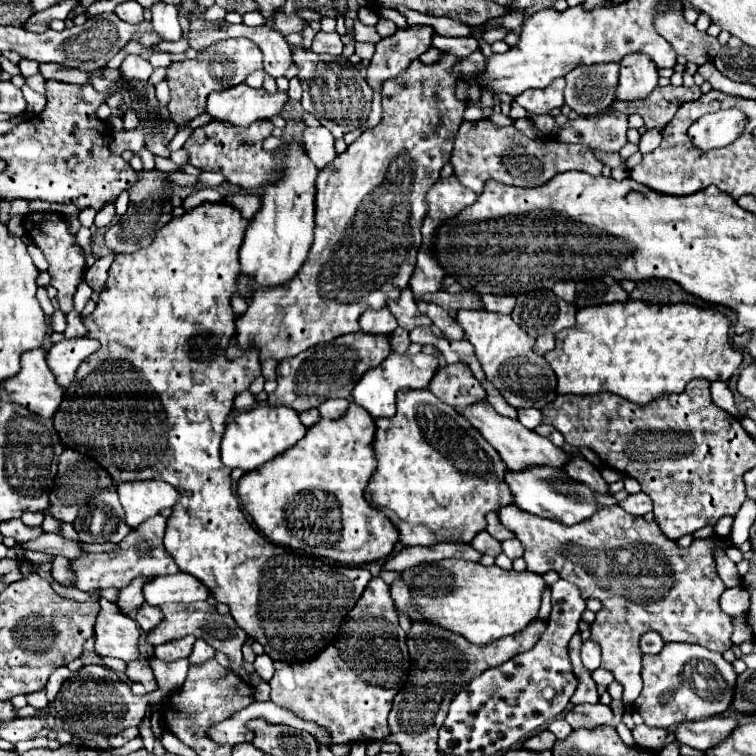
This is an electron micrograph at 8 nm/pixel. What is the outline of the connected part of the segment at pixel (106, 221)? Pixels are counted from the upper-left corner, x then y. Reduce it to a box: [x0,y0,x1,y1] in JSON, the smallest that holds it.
[95,204,115,228]

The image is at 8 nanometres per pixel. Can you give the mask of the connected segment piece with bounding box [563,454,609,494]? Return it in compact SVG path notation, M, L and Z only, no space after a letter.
M571 454L571 462L567 462L563 468L573 480L579 480L579 482L587 484L591 490L595 490L599 494L607 494L609 492L607 482L601 478L599 470L589 460L585 460L585 458L577 456L577 454Z

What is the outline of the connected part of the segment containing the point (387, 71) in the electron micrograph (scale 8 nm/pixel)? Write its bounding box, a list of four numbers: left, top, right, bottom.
[361,26,433,130]

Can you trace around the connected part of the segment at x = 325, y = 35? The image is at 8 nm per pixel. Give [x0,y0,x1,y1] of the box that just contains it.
[311,32,344,56]

